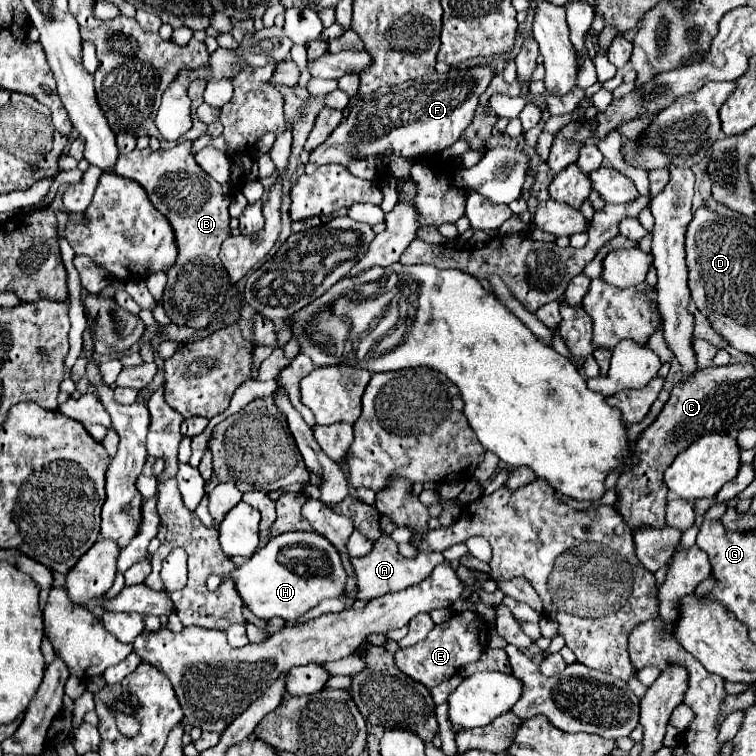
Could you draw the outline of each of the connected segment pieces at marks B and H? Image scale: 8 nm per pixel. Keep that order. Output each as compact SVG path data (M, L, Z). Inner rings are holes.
M134 149L122 155L116 163L116 173L140 183L150 203L168 219L174 229L178 257L166 271L168 283L164 287L162 307L170 317L170 323L178 327L206 329L212 315L226 303L230 277L224 269L218 251L226 237L230 237L228 205L236 193L232 185L218 185L204 171L196 175L194 157L184 155L184 149Z
M294 531L294 533L282 533L278 537L272 537L262 549L254 553L254 557L250 557L242 567L232 571L228 577L210 575L206 585L210 591L216 591L226 579L234 583L244 605L256 617L266 621L280 617L292 623L308 609L318 605L322 599L342 597L346 573L342 569L338 551L326 541L326 537L318 533Z

